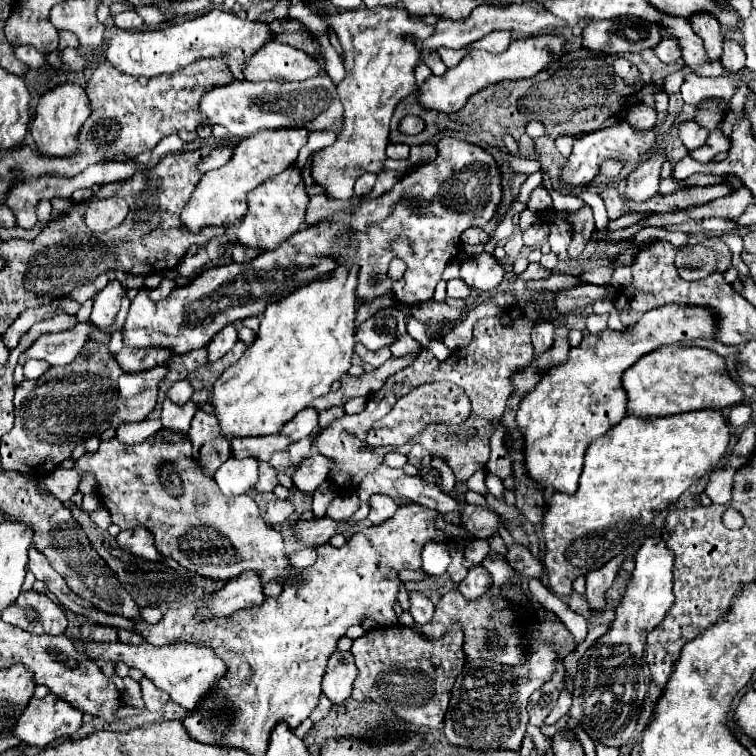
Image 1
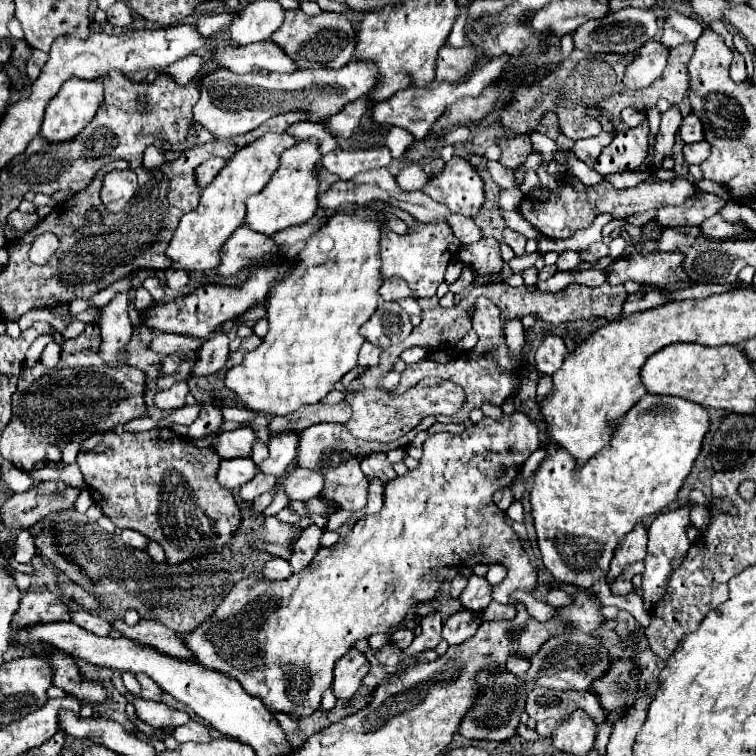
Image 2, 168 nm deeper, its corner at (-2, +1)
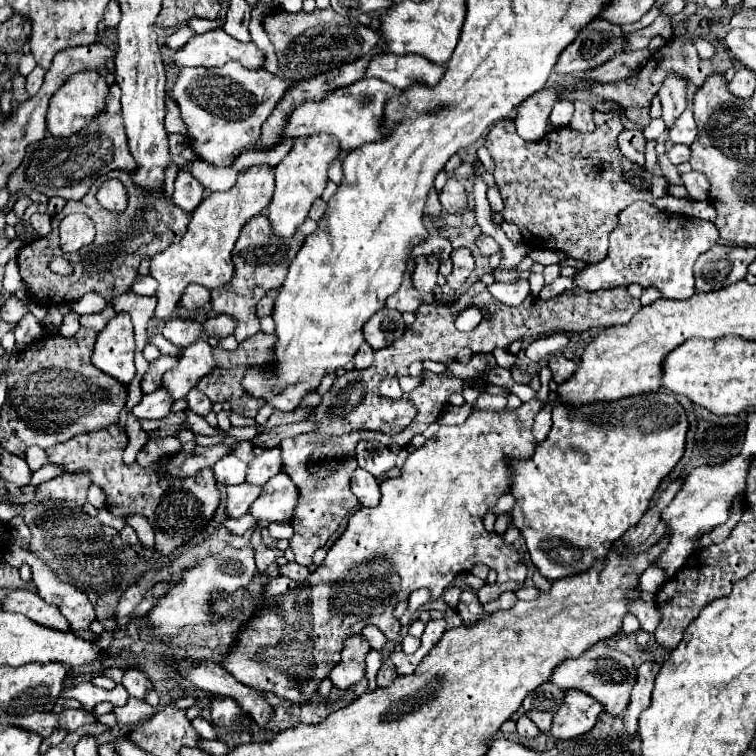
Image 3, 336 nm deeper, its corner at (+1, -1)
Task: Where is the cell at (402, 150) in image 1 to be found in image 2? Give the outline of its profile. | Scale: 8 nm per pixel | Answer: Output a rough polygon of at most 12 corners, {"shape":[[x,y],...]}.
{"shape":[[334,149],[322,165],[340,179],[386,167],[390,149]]}

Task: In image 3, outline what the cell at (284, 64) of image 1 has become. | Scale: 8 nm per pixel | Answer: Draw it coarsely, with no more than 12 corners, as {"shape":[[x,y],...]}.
{"shape":[[223,29],[193,35],[175,51],[177,67],[221,67],[239,61],[261,69],[255,43]]}

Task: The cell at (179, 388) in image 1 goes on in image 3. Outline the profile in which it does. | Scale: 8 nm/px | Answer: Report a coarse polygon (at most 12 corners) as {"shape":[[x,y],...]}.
{"shape":[[165,389],[143,395],[131,413],[141,419],[163,419],[173,399]]}

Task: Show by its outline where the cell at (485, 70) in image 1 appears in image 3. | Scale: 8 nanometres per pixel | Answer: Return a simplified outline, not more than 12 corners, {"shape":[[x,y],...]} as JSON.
{"shape":[[361,79],[299,105],[283,139],[329,133],[345,151],[373,143],[397,87]]}

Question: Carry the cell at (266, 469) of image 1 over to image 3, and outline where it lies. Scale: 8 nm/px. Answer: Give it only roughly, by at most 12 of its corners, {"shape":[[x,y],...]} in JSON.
{"shape":[[249,483],[227,487],[225,513],[241,517],[259,497]]}

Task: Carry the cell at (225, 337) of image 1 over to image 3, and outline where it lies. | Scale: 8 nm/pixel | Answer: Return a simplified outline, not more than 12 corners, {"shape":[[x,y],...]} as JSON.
{"shape":[[199,339],[161,385],[183,399],[213,371],[213,347]]}

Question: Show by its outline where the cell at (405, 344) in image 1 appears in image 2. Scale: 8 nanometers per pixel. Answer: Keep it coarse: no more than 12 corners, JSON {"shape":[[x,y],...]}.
{"shape":[[410,347],[400,353],[406,363],[416,363],[428,351],[424,347]]}

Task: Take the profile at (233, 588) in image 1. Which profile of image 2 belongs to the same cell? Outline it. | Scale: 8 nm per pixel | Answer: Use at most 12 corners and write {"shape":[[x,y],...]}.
{"shape":[[272,557],[260,575],[270,581],[292,575],[286,559]]}

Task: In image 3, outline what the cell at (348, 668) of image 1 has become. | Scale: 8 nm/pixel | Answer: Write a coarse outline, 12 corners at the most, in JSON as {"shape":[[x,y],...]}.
{"shape":[[363,635],[349,637],[329,679],[349,689],[365,677],[371,651]]}

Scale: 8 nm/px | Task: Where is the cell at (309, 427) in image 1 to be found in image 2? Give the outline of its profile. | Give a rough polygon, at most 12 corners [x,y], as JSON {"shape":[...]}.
{"shape":[[300,431],[270,437],[270,457],[258,465],[262,473],[282,477],[296,457]]}

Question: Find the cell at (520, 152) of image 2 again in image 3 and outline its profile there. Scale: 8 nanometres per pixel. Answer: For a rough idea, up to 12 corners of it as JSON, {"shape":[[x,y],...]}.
{"shape":[[495,123],[503,217],[533,249],[597,263],[617,215],[667,195],[595,131]]}

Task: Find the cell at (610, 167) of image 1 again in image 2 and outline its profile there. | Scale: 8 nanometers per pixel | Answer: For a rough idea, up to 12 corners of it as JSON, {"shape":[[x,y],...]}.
{"shape":[[648,121],[618,131],[600,175],[636,171],[648,157]]}

